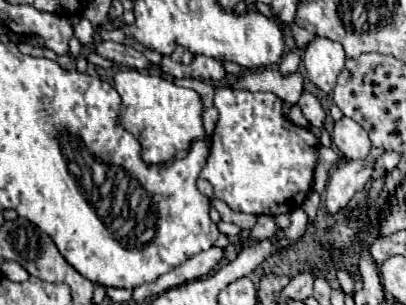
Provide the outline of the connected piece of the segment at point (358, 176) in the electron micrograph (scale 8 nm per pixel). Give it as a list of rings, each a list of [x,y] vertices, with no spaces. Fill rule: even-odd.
[[[372,148],[366,160],[352,160],[346,166],[338,166],[332,172],[330,182],[326,186],[326,198],[324,198],[326,214],[340,212],[350,202],[350,198],[364,188],[364,184],[370,180],[370,174],[372,174],[372,162],[380,154],[384,154],[380,152],[380,148]]]

